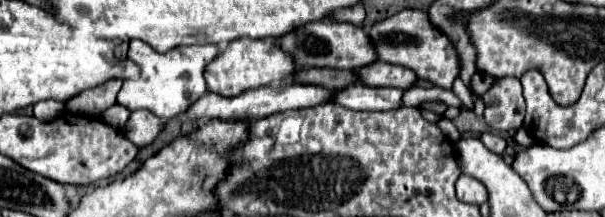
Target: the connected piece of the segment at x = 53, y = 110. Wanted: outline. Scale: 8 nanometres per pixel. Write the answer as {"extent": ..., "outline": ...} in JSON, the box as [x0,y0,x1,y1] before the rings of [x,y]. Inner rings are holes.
{"extent":[35,101,65,121],"outline":[[[39,101],[35,105],[35,117],[41,121],[55,119],[61,111],[65,111],[65,103],[59,103],[59,101]]]}

